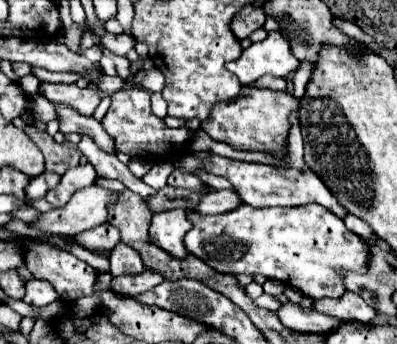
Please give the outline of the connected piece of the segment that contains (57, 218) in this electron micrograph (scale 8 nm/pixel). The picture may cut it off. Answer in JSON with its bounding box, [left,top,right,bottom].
[30,185,118,237]

